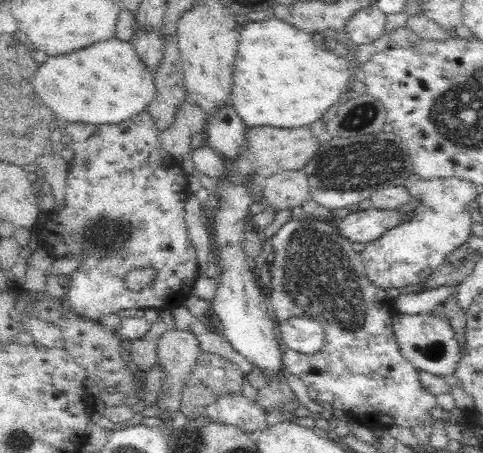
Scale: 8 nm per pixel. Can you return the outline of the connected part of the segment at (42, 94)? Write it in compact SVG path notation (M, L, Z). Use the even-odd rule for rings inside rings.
M109 38L73 54L49 57L36 70L33 93L62 124L119 124L141 111L156 98L154 73L149 72L130 42Z

